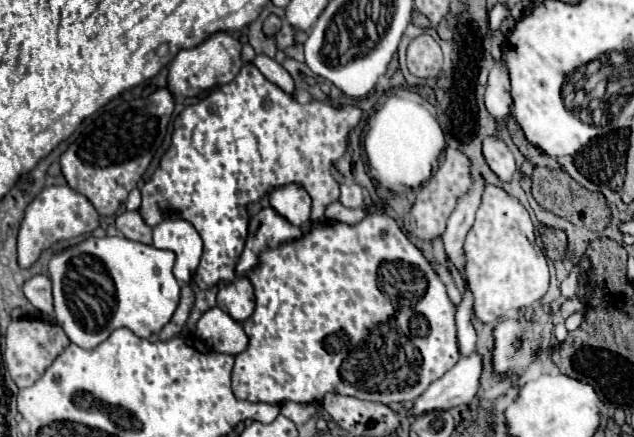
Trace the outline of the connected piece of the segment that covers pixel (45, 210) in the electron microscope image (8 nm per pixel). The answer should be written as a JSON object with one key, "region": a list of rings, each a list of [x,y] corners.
{"region":[[[67,185],[45,187],[27,205],[21,227],[19,227],[19,235],[17,235],[17,261],[19,261],[19,267],[29,269],[39,259],[39,255],[45,249],[49,249],[51,245],[55,245],[57,241],[65,241],[65,239],[73,239],[73,237],[91,233],[97,227],[99,227],[99,215],[83,195],[79,195],[77,191],[73,191]]]}

